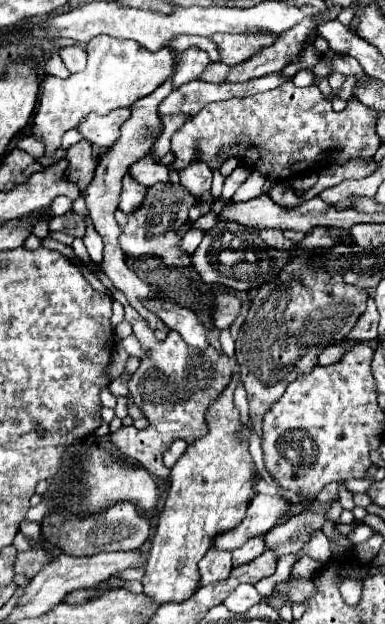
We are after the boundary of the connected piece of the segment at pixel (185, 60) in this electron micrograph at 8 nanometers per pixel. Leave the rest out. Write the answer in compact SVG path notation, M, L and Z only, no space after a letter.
M189 47L179 55L177 73L173 75L173 87L181 87L193 79L199 79L205 67L211 63L209 55L199 47Z

